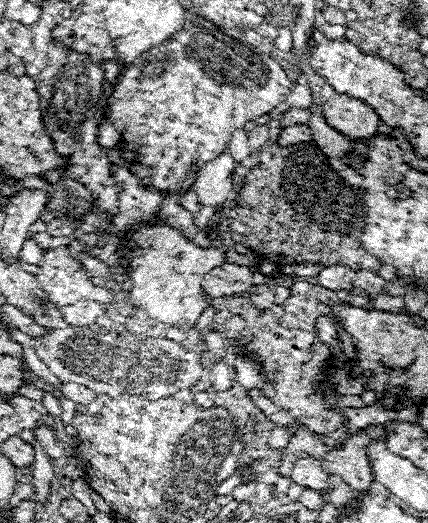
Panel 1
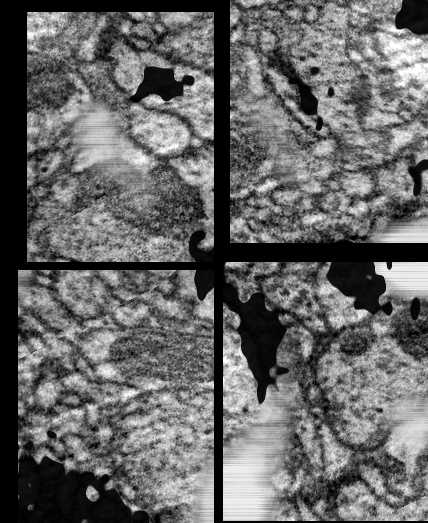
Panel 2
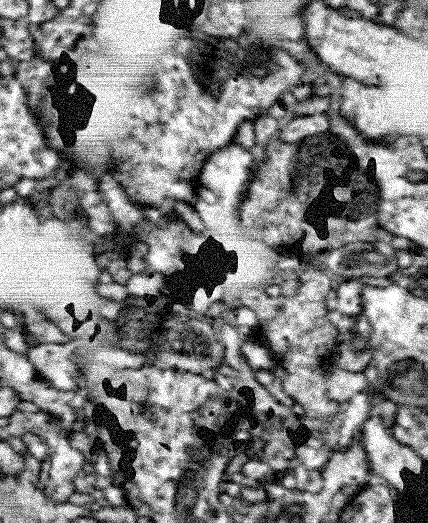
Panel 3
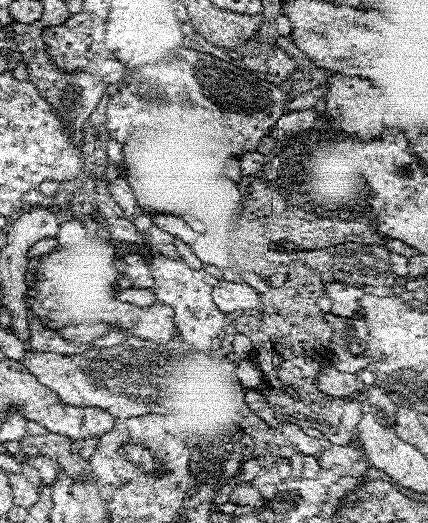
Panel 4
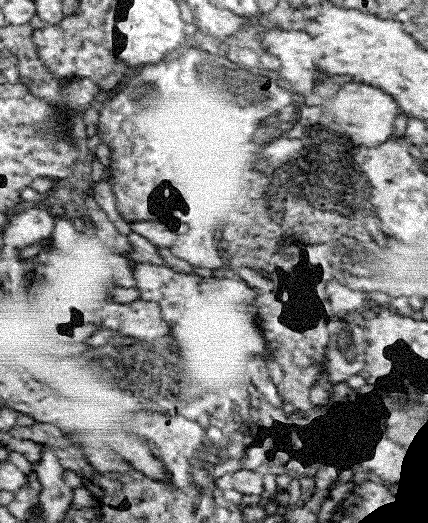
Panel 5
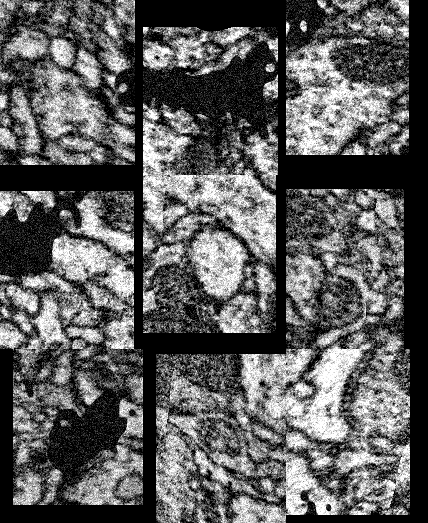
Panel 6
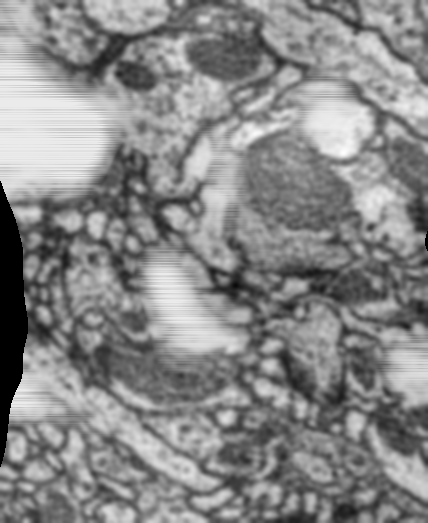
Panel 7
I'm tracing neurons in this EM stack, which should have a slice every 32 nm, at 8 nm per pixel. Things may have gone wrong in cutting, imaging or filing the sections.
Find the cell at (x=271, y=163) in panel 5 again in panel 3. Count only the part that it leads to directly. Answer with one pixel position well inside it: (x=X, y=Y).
(x=299, y=128)

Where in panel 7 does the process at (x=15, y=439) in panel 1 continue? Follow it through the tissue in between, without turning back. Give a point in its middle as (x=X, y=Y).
(x=37, y=469)

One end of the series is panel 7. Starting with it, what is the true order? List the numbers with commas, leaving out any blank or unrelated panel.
7, 6, 5, 4, 3, 2, 1

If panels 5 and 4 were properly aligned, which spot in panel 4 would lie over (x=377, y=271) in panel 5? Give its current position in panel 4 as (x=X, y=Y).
(x=380, y=269)

